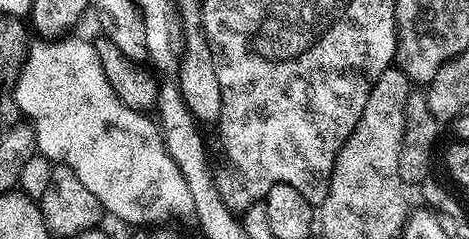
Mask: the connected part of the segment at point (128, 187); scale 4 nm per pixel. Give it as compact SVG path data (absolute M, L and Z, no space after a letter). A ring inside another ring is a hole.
M61 37L51 41L36 41L28 48L28 56L24 59L24 68L20 70L20 76L16 82L16 109L21 116L27 117L33 129L36 130L36 149L39 154L45 155L54 165L69 167L78 173L78 181L98 197L105 212L109 216L121 219L124 223L160 223L163 219L189 219L195 220L194 197L190 197L190 185L186 185L186 177L178 169L176 162L170 157L168 147L164 144L164 136L157 124L152 123L147 114L130 109L119 99L107 80L102 67L102 61L96 52L95 42L87 43L84 39L72 39L73 37Z

